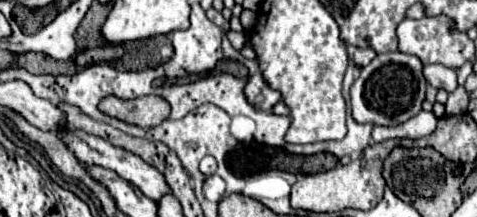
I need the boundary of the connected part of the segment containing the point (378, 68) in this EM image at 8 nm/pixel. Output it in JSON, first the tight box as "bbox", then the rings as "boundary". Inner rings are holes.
{"bbox":[350,52,426,126],"boundary":[[[404,52],[378,54],[368,66],[360,68],[360,76],[350,88],[352,98],[352,118],[358,124],[376,126],[398,126],[414,118],[422,110],[426,98],[426,80],[422,74],[422,62]]]}

